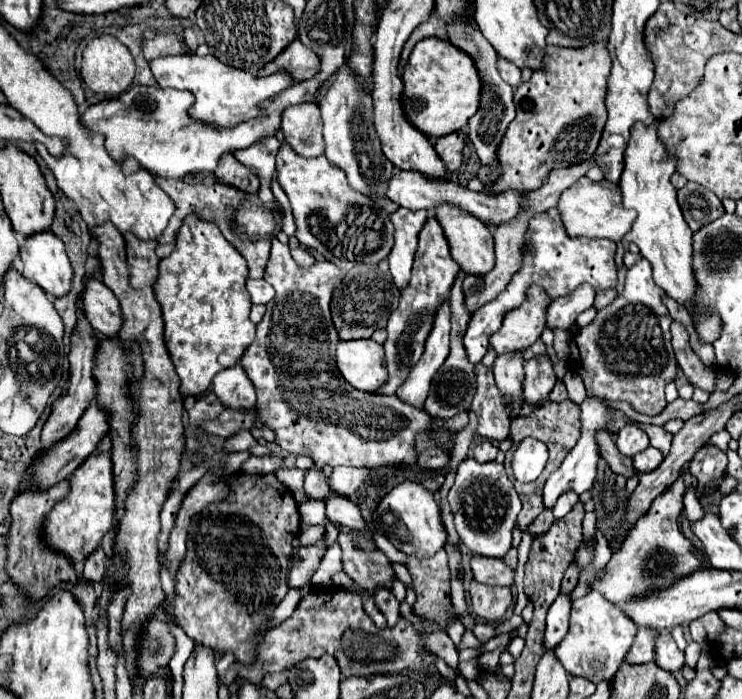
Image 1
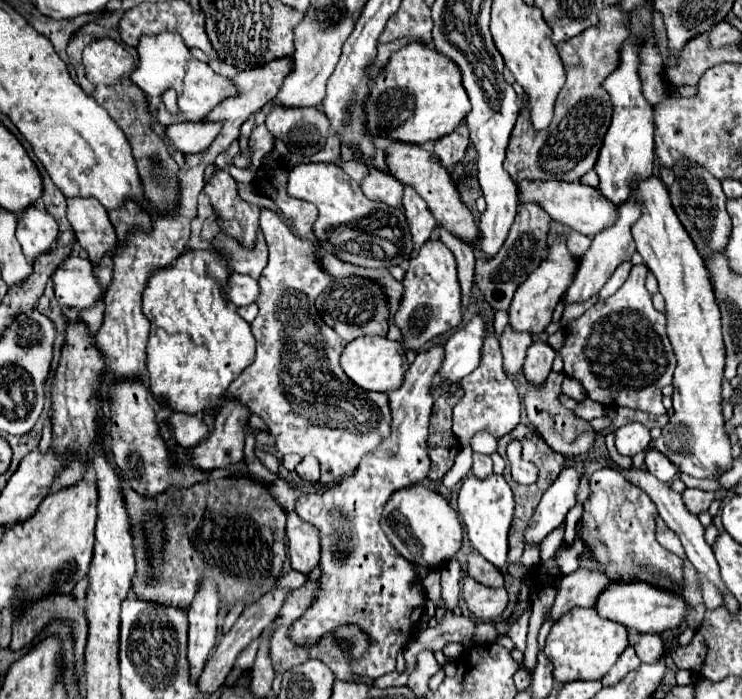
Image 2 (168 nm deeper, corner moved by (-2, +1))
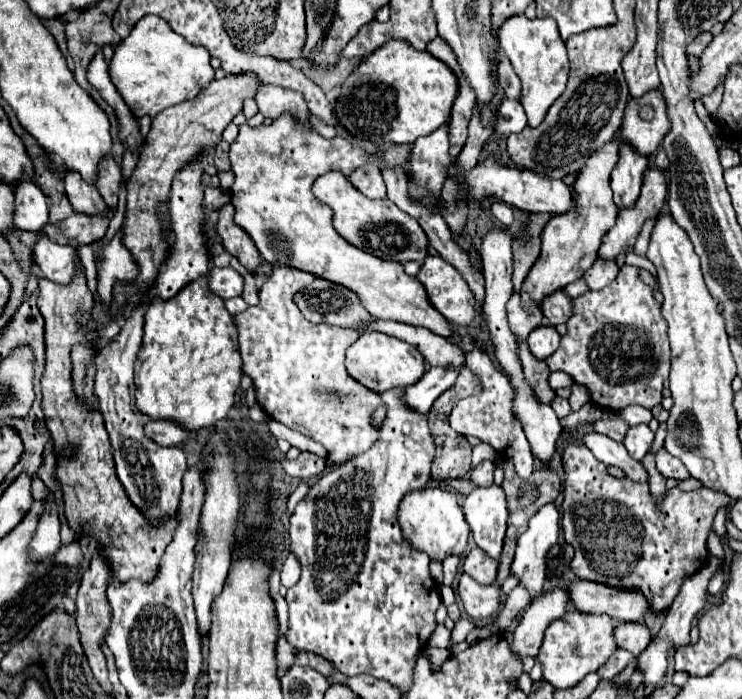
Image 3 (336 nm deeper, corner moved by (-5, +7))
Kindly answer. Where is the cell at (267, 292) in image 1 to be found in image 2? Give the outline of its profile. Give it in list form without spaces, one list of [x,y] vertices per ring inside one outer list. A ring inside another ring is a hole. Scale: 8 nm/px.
[[[231,272],[229,284],[225,288],[225,294],[237,306],[249,306],[249,304],[257,302],[257,298],[261,294],[261,288],[259,288],[257,280],[253,280],[251,276],[243,276],[243,274]]]

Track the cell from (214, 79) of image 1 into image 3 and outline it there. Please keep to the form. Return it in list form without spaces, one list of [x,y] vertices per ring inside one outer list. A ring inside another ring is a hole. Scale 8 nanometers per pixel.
[[[142,18],[130,36],[114,46],[108,72],[118,94],[136,114],[136,118],[142,118],[144,114],[154,118],[164,108],[196,98],[196,94],[214,80],[214,68],[210,66],[208,50],[204,46],[190,46],[160,18]]]

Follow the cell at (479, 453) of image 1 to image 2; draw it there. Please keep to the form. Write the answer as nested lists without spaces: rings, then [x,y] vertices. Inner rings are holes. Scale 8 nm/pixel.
[[[473,454],[473,468],[471,468],[471,472],[475,474],[475,476],[479,476],[479,478],[483,478],[483,476],[489,476],[491,472],[493,472],[493,464],[491,464],[491,456],[487,456],[487,454]]]

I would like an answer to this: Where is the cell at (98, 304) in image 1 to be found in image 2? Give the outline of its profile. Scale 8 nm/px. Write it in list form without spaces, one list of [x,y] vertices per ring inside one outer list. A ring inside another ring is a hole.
[[[73,254],[67,258],[53,274],[55,294],[59,296],[59,304],[69,308],[89,308],[95,306],[101,296],[103,288],[93,272],[93,264],[89,260],[79,258]]]

